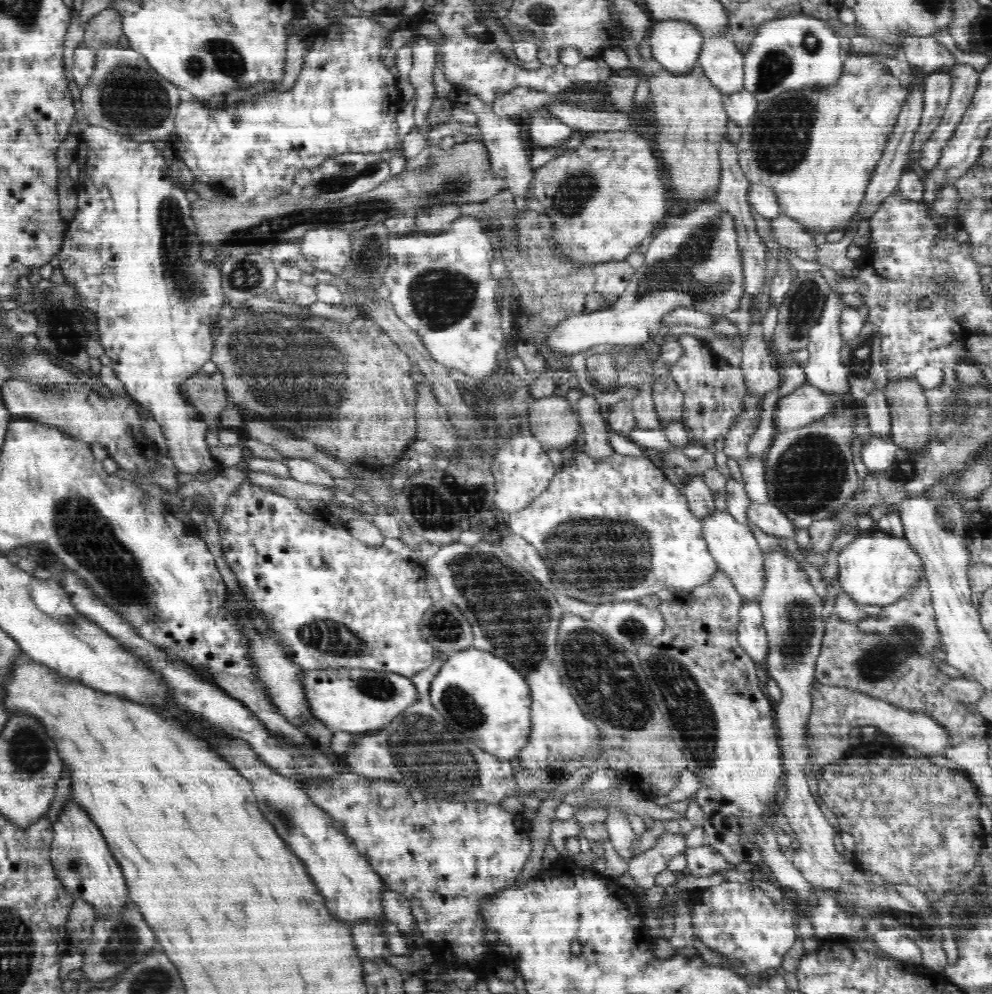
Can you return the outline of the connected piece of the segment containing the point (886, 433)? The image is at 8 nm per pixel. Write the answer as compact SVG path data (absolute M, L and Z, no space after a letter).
M874 389L864 400L864 410L867 414L871 434L884 439L891 438L891 416L885 392Z

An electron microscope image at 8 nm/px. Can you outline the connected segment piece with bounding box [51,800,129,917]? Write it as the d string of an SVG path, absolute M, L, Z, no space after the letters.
M76 800L70 802L57 819L56 826L53 826L51 850L57 879L69 889L69 894L75 901L87 900L94 907L96 917L114 916L116 912L122 912L123 905L129 898L127 884L120 865L110 852L105 837L101 835L101 829Z

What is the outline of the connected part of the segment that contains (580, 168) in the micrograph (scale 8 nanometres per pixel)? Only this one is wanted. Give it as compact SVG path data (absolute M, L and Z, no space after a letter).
M595 132L588 134L573 149L561 151L548 164L534 169L531 185L532 197L545 207L545 213L552 219L558 251L576 265L595 265L605 262L624 261L629 254L636 252L640 242L657 231L668 210L669 190L666 189L662 164L654 153L654 145L649 134L637 132Z

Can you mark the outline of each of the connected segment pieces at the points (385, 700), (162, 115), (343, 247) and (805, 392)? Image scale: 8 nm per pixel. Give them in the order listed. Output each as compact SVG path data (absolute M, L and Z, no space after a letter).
M360 668L304 669L302 670L302 690L306 691L306 700L312 715L333 732L368 732L368 730L384 728L410 704L421 700L412 679L395 672Z
M119 44L105 46L96 53L95 68L87 86L81 90L82 113L90 125L102 127L136 142L146 143L155 140L167 141L175 130L176 114L179 108L181 90L166 81L148 66L148 62L136 50L122 48Z
M317 227L308 229L297 240L300 251L311 265L333 275L341 275L351 260L351 242L342 228Z
M803 384L783 396L776 404L774 430L797 429L833 413L838 404L836 395L823 393L815 386Z

